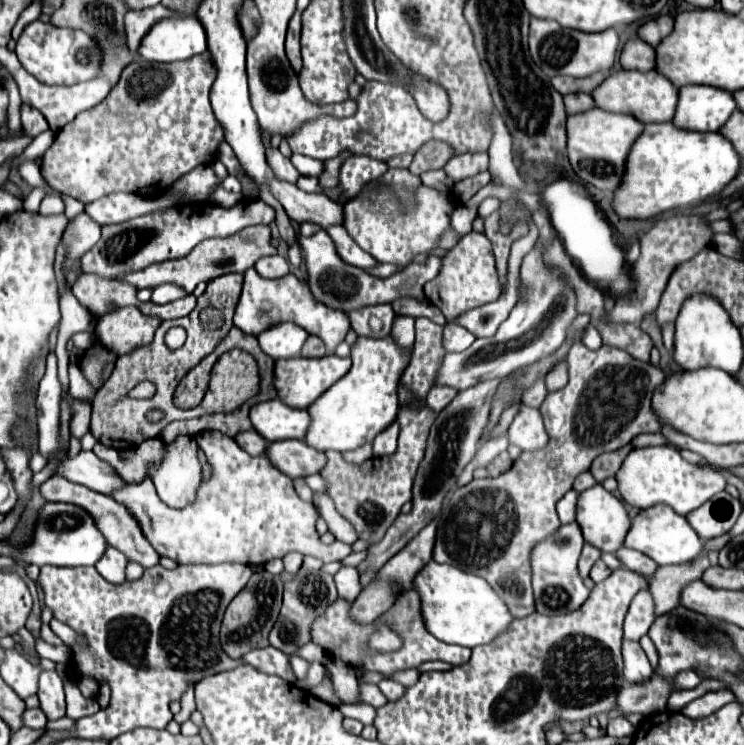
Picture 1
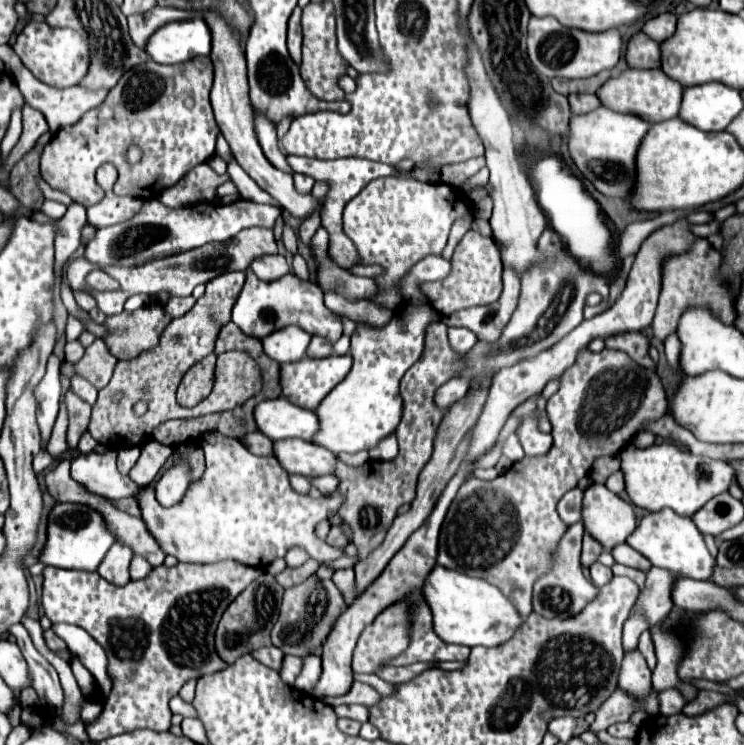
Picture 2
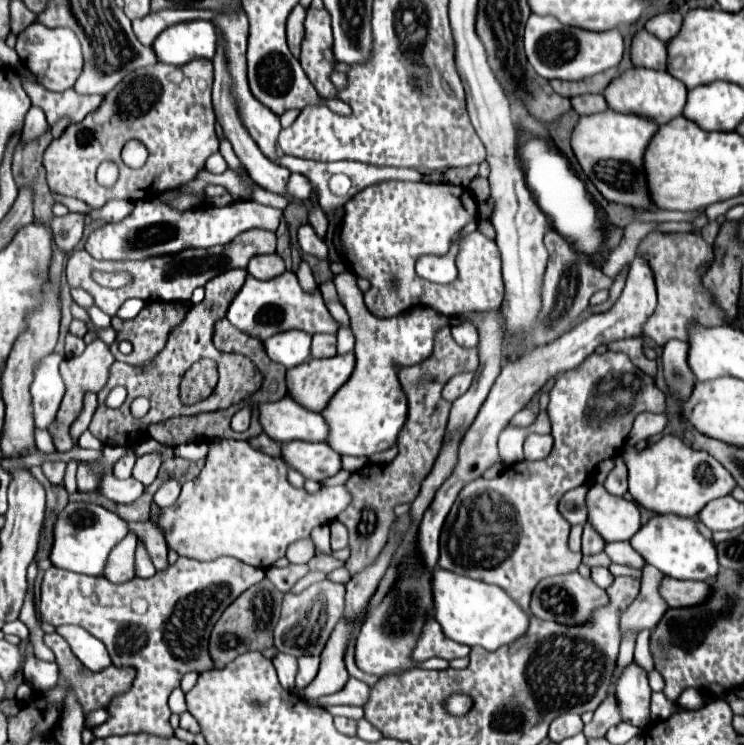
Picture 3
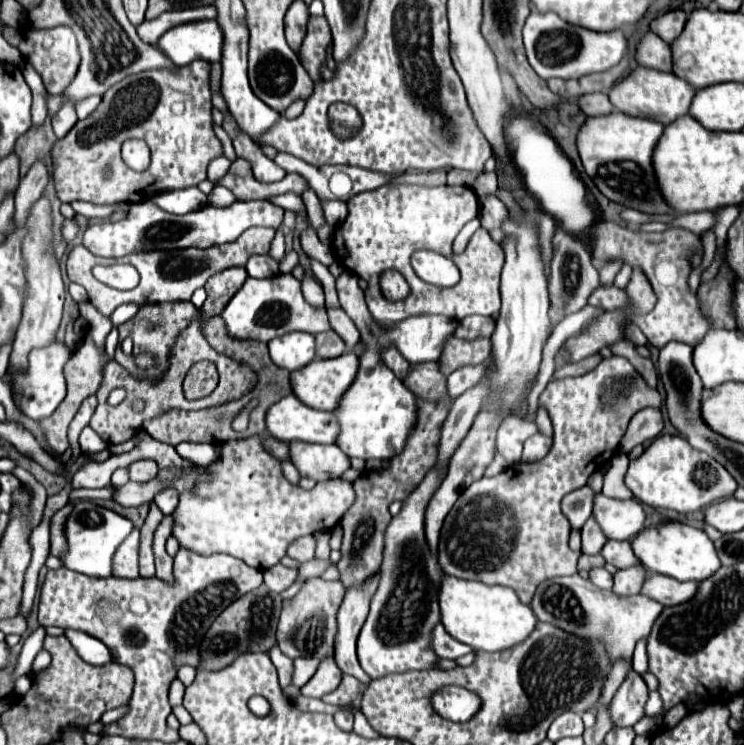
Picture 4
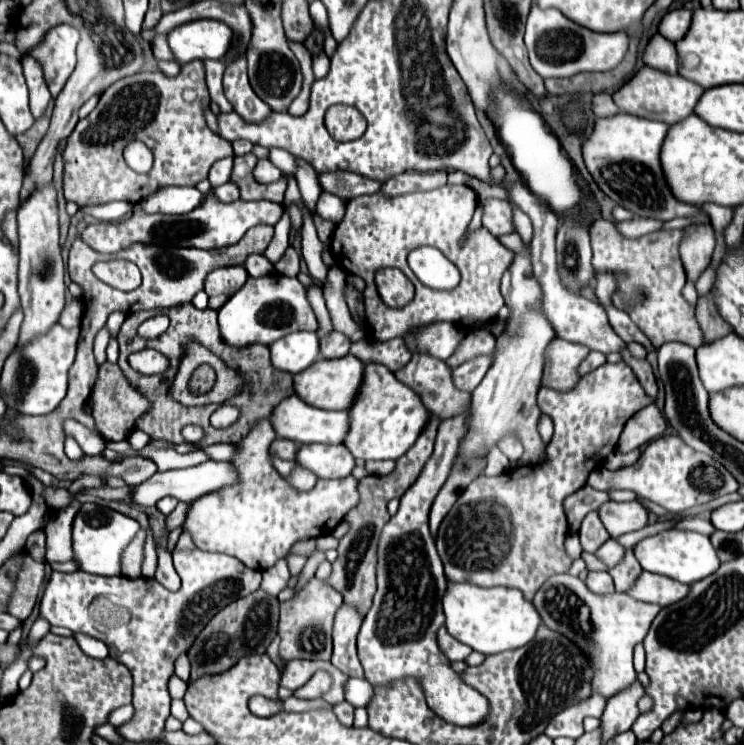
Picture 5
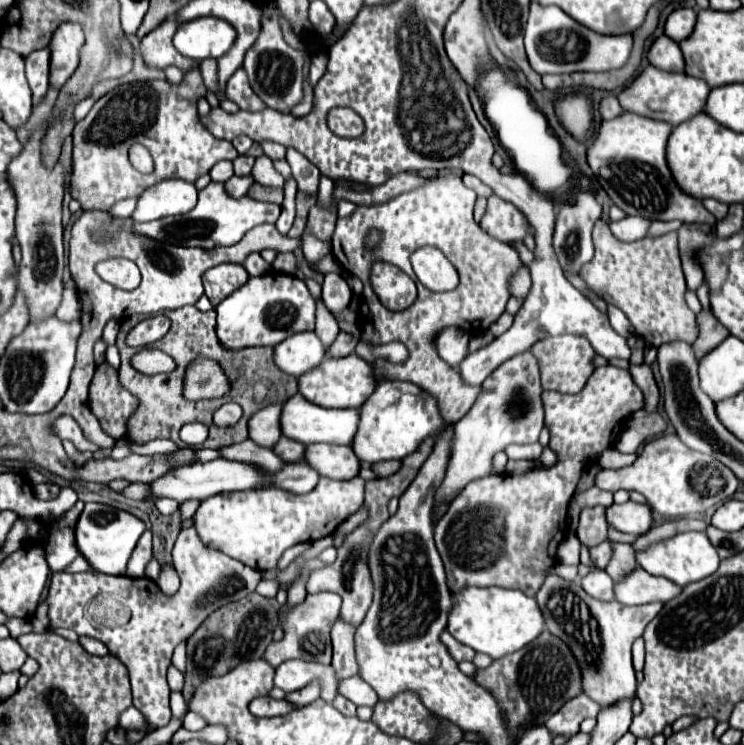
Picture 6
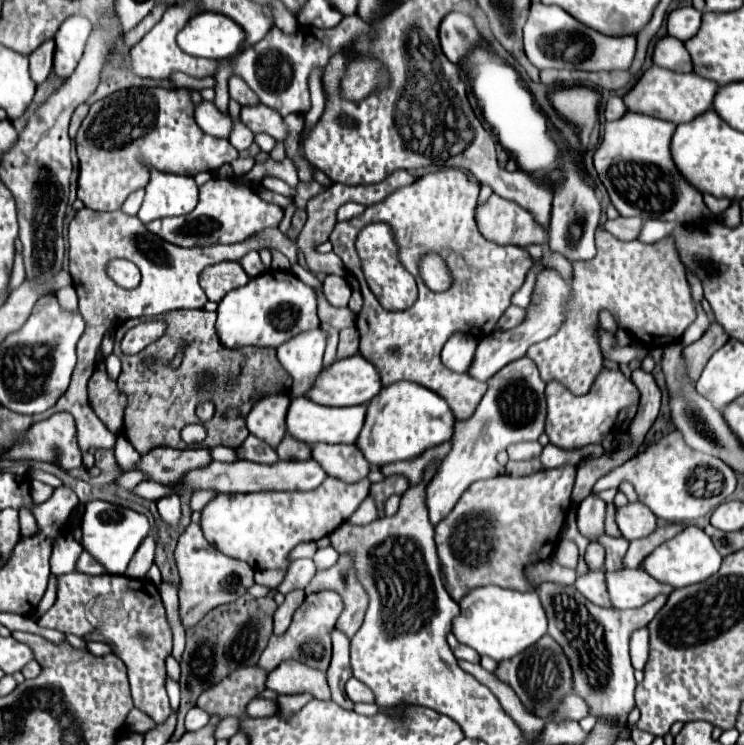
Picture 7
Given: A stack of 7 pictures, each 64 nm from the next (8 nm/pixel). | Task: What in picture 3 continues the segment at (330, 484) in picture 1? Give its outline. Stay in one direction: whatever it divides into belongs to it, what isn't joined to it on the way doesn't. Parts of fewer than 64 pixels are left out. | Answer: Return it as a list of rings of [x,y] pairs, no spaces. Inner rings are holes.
[[[440,328],[438,340],[434,340],[434,352],[430,354],[430,360],[424,360],[416,366],[402,368],[398,372],[402,390],[408,398],[408,418],[402,428],[402,434],[398,436],[398,456],[390,464],[368,462],[364,468],[352,472],[344,484],[352,494],[352,502],[338,516],[338,520],[350,532],[352,556],[346,560],[346,568],[352,574],[364,570],[368,564],[376,560],[396,520],[394,508],[398,504],[412,502],[420,492],[422,480],[432,470],[432,464],[442,446],[442,438],[448,424],[448,412],[450,412],[450,404],[440,398],[442,386],[458,372],[476,370],[476,368],[478,368],[478,348],[470,348],[470,350],[460,348],[458,344],[454,344],[450,336],[450,328]]]

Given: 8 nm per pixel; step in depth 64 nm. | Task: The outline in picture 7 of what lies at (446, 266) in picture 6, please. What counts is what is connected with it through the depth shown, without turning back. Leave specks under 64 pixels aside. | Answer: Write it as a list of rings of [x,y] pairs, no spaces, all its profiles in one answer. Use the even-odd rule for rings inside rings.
[[[428,252],[426,256],[422,256],[418,268],[420,268],[420,278],[430,290],[442,292],[452,286],[454,278],[450,276],[450,268],[446,268],[446,262],[436,252],[434,254]]]

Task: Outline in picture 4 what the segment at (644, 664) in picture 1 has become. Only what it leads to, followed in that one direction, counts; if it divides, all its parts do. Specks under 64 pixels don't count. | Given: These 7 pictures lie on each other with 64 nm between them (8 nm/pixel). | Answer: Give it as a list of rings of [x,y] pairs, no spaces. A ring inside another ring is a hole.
[[[630,670],[610,702],[610,716],[614,720],[614,726],[634,726],[644,716],[646,700],[646,682],[638,672]]]

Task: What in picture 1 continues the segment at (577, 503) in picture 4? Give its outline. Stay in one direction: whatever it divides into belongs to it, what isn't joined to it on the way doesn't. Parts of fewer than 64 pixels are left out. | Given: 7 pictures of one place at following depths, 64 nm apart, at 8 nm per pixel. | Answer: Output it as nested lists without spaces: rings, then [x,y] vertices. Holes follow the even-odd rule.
[[[570,490],[562,496],[562,500],[556,504],[556,510],[558,510],[558,518],[562,524],[566,522],[572,522],[574,520],[574,510],[576,510],[576,500],[578,500],[578,492]]]

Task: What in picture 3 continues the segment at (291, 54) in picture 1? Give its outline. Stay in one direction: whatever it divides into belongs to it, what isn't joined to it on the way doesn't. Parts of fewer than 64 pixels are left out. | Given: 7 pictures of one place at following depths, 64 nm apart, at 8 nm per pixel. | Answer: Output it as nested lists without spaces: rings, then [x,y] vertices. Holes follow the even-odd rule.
[[[300,4],[294,6],[294,10],[288,16],[288,26],[286,26],[288,46],[296,58],[300,56],[300,42],[304,38],[304,18],[306,18],[306,10]]]

